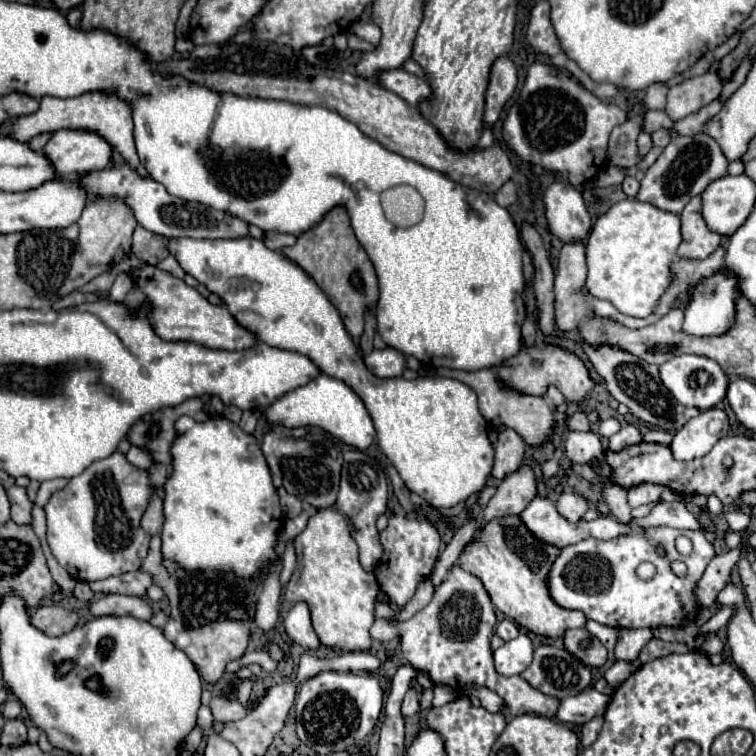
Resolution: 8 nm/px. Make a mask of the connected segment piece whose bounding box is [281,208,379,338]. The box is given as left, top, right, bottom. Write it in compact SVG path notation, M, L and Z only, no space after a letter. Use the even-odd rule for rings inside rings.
M333 208L331 212L327 212L327 216L317 226L297 238L295 246L281 248L281 254L299 264L317 282L331 304L339 310L347 332L353 338L359 338L363 334L363 310L377 304L379 288L373 264L367 252L357 242L345 208Z

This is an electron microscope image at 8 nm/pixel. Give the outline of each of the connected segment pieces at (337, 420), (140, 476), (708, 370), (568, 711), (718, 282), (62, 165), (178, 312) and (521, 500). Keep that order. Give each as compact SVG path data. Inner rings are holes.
M319 374L315 380L311 380L309 384L301 386L297 390L291 390L289 394L285 394L277 402L273 402L265 414L267 414L269 426L279 424L279 422L283 422L289 428L309 426L309 424L321 426L325 432L333 434L335 438L339 438L341 442L345 442L357 450L367 450L375 436L375 428L373 428L371 416L369 416L363 400L345 382L325 376L325 374Z
M121 452L97 460L45 504L47 544L55 560L75 580L85 582L141 568L151 542L151 536L141 528L149 500L151 474L147 470L131 464Z
M695 354L675 356L675 358L667 360L667 364L661 364L659 372L661 372L661 382L675 396L677 402L681 402L683 406L695 406L699 410L707 410L707 408L717 406L725 398L727 384L729 384L729 380L723 374L723 370L719 368L719 364L715 364L713 360L707 360L703 356L695 356ZM693 376L697 378L697 388L691 382Z
M587 688L577 696L569 696L561 700L557 710L557 720L567 724L585 724L595 716L603 716L609 702L611 702L611 694L603 694L595 688Z
M721 268L711 276L705 276L697 282L695 288L691 288L687 304L685 304L685 322L683 332L689 336L723 336L735 326L735 312L737 312L737 300L739 300L739 276L731 272L729 268Z
M67 128L67 130L57 130L41 152L45 156L49 156L49 160L55 164L57 172L73 174L73 172L89 172L89 170L97 170L97 168L107 168L111 164L113 148L97 132L91 132L91 130L69 130Z
M149 264L133 270L131 274L137 280L139 288L145 292L147 300L153 304L151 324L163 340L191 340L207 348L221 350L247 350L257 344L255 332L243 328L223 304L213 306L205 296L201 296L195 288L187 286L183 280Z
M523 464L511 476L505 476L497 484L497 494L483 510L483 524L495 516L521 514L537 494L537 478L531 466Z

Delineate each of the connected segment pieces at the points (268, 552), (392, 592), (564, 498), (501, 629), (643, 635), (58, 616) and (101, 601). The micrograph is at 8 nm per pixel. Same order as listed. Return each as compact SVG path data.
M181 416L175 428L177 438L171 446L173 474L165 484L163 558L175 560L187 570L235 570L239 576L257 576L259 568L277 558L275 544L283 518L261 446L255 436L245 434L237 424L223 416L213 416L201 424L189 416Z
M397 514L389 516L389 526L381 532L383 556L375 568L375 578L381 592L387 594L391 604L399 608L407 606L407 602L413 598L417 590L417 584L431 576L439 556L439 544L441 544L439 532L431 522L397 516Z
M563 492L557 500L559 514L569 522L579 522L587 512L587 500L575 492Z
M505 618L505 620L497 626L497 636L499 636L499 638L513 638L513 634L519 634L519 628L517 628L517 624L515 624L513 620Z
M639 628L639 630L619 630L617 636L617 644L615 644L615 660L625 660L625 662L633 662L637 660L641 648L649 642L651 638L651 630L649 628Z
M43 604L31 612L31 622L47 636L61 636L77 626L79 616L77 612L59 604Z
M107 594L103 598L97 598L89 604L91 614L95 616L135 616L139 620L151 620L153 610L151 606L139 598L139 596L123 596L123 594Z

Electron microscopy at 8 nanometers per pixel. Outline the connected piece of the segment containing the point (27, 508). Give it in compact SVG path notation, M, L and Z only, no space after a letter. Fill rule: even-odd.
M9 486L7 496L11 502L11 520L17 524L29 524L31 522L31 502L27 500L25 488Z

